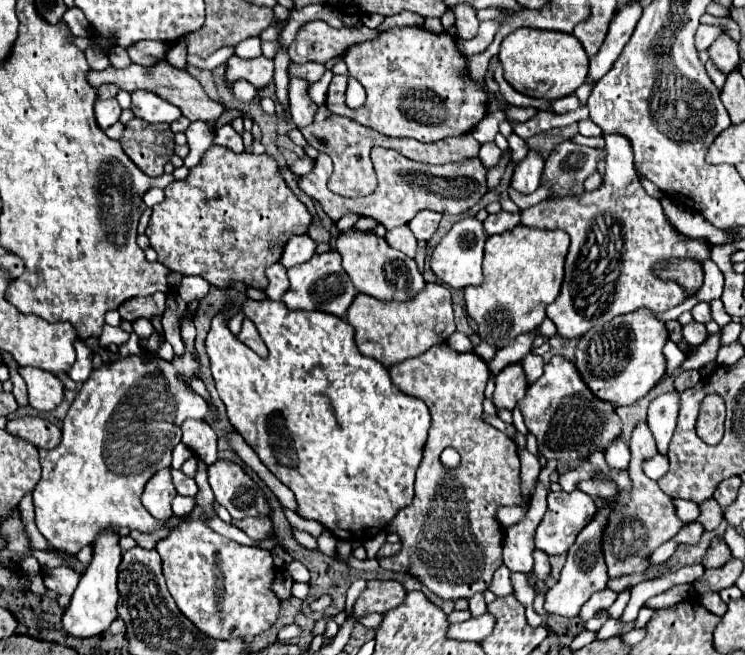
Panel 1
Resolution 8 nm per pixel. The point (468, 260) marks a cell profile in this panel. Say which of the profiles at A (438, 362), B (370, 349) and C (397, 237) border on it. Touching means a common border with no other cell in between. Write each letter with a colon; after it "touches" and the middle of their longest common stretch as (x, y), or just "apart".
A: apart
B: touches (443, 283)
C: apart

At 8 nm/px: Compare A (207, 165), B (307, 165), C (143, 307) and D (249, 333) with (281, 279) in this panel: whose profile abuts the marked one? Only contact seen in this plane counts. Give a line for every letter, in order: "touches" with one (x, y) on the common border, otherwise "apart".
A: touches (266, 274)
B: apart
C: apart
D: apart

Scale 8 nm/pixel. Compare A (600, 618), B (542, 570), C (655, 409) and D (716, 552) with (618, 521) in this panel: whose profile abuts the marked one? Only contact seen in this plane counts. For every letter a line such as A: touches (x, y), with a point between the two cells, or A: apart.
A: apart
B: apart
C: touches (652, 435)
D: apart

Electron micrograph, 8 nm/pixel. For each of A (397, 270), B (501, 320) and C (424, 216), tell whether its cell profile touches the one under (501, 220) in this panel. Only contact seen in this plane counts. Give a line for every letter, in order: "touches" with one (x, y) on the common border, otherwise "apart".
A: apart
B: touches (504, 231)
C: apart

